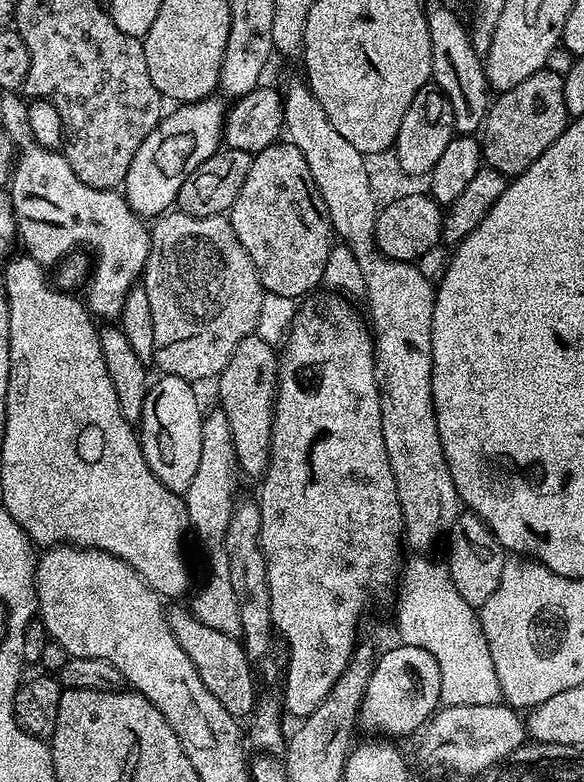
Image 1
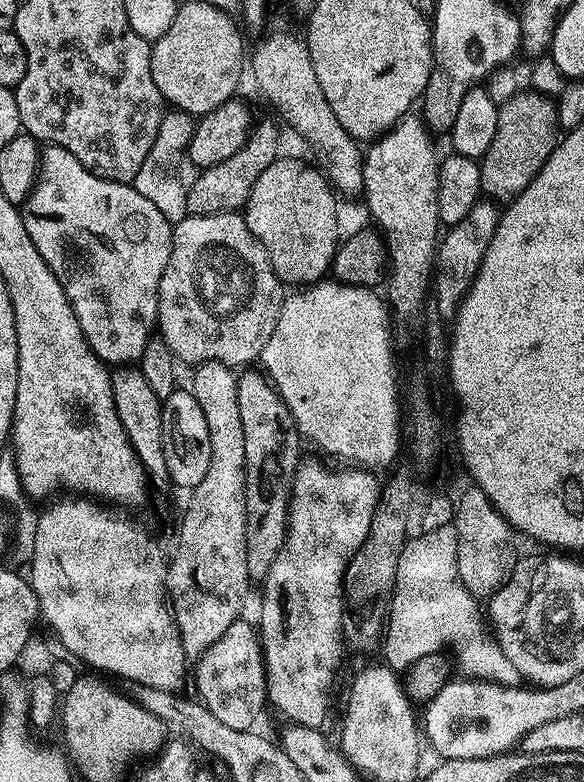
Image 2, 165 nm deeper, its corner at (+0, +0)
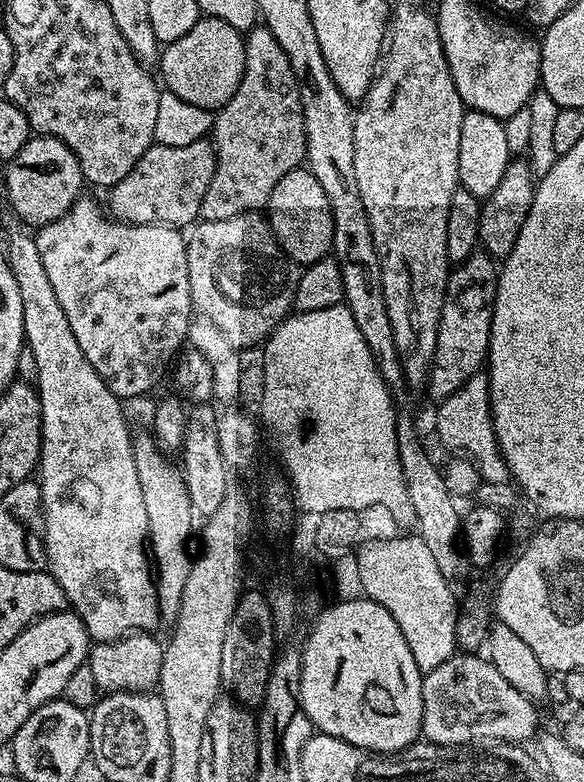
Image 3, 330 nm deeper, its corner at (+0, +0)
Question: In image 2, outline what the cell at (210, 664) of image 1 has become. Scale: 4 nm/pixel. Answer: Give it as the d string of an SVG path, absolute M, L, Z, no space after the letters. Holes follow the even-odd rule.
M247 618L235 620L230 626L230 630L226 630L226 634L222 634L222 638L218 638L218 642L214 642L214 646L207 648L201 656L198 657L196 666L196 692L199 703L206 706L206 710L210 710L210 714L214 714L214 718L218 718L218 722L222 722L222 726L230 726L230 730L242 730L243 732L251 732L257 727L256 719L264 712L264 706L268 701L268 676L264 669L264 648L260 645L260 633L257 625L252 624Z

